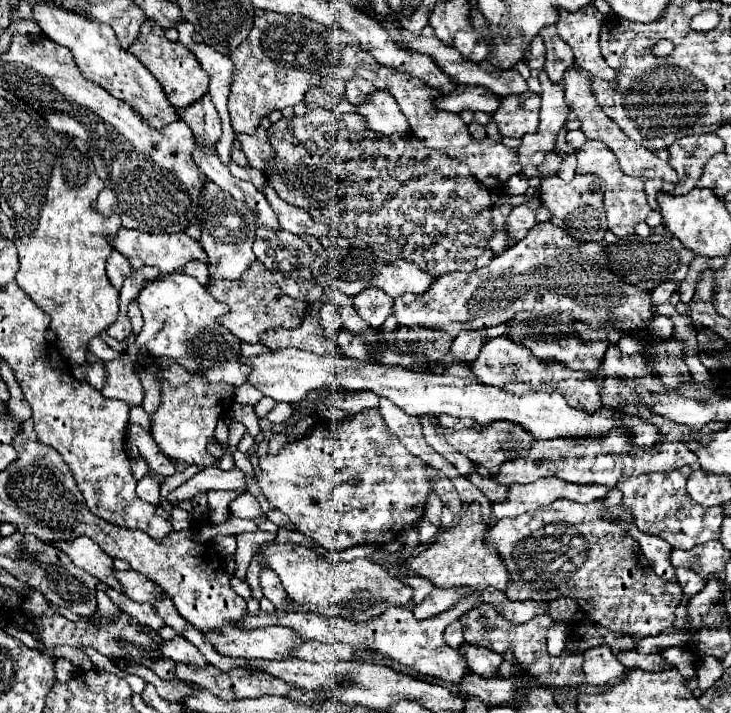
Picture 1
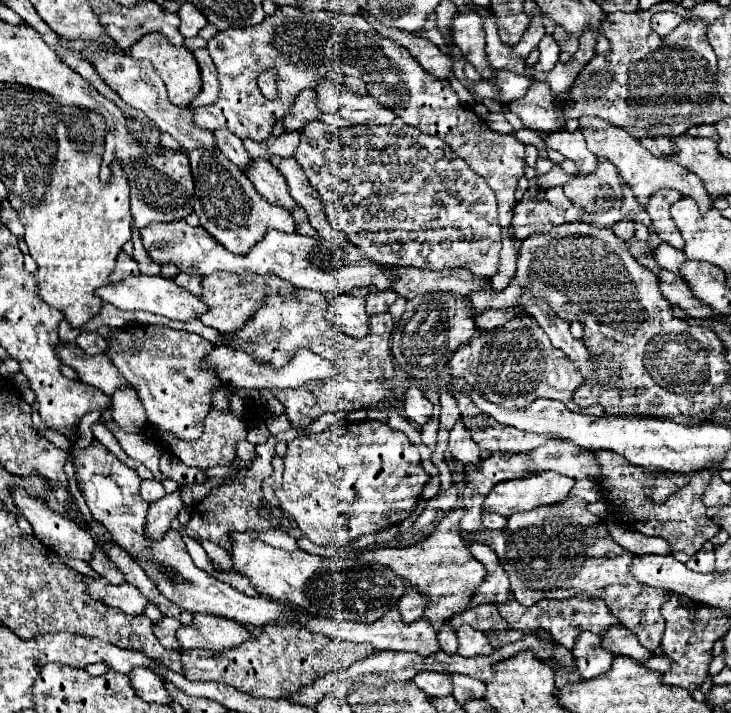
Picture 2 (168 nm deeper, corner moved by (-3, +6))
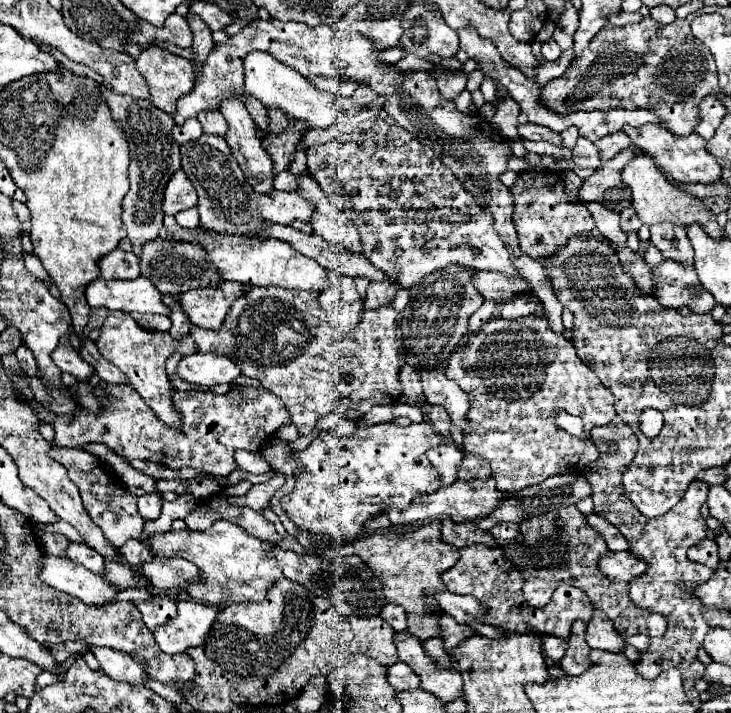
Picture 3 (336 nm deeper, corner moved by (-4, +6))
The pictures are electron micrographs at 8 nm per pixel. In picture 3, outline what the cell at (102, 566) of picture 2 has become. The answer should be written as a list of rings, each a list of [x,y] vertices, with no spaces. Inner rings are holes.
[[[71,541],[69,547],[67,547],[67,557],[71,561],[87,567],[89,571],[93,571],[97,575],[105,573],[105,559],[97,551],[93,551],[89,545],[85,545],[85,543],[73,543]]]

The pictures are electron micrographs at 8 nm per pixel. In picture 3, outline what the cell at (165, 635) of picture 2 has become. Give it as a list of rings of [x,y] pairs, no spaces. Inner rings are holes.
[[[171,597],[149,599],[147,603],[135,603],[143,615],[143,623],[149,631],[155,631],[161,625],[167,625],[177,617],[177,603]]]

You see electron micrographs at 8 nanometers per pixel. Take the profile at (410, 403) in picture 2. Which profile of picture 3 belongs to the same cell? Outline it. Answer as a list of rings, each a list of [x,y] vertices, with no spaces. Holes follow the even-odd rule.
[[[403,365],[399,373],[399,381],[403,385],[403,397],[411,403],[425,403],[425,395],[421,395],[421,375],[415,367]]]

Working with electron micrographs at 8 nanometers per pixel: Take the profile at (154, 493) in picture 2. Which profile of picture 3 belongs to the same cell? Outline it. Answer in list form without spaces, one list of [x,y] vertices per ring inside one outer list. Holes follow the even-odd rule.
[[[145,493],[137,499],[139,513],[143,519],[157,519],[161,515],[161,503],[163,497],[159,493]]]

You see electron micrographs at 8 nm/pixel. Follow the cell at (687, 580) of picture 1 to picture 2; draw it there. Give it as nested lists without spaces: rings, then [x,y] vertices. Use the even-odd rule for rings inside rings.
[[[712,541],[704,543],[704,547],[696,555],[692,555],[686,565],[696,573],[712,573],[714,571],[714,543]]]

